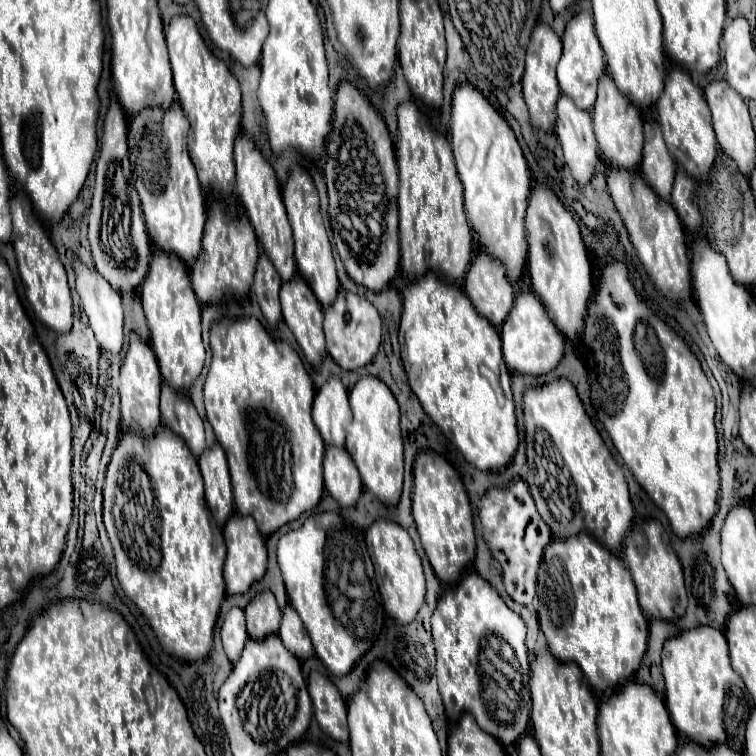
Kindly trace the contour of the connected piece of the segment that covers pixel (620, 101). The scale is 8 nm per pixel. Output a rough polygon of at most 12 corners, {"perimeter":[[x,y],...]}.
{"perimeter":[[600,76],[592,108],[608,164],[634,170],[642,160],[642,114]]}

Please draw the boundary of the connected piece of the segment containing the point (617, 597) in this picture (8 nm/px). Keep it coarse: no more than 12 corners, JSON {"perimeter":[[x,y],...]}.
{"perimeter":[[586,532],[538,570],[542,632],[596,690],[636,674],[648,620]]}

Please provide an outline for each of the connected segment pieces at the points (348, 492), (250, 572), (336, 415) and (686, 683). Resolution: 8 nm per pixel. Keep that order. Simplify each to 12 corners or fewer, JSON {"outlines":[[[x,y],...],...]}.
{"outlines":[[[326,448],[324,486],[340,506],[362,494],[344,448]],[[252,516],[224,526],[228,594],[244,594],[268,568],[266,538]],[[332,376],[316,392],[312,418],[326,444],[344,446],[348,390]],[[724,634],[666,640],[666,708],[706,748],[728,742],[724,700],[742,680]]]}

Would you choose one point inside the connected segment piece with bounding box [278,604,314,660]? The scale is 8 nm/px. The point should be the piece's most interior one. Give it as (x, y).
(291, 632)

